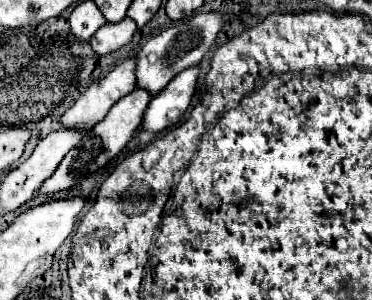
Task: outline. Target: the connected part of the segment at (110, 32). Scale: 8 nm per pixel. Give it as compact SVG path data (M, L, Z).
M123 18L123 22L117 24L105 24L95 32L95 36L89 40L95 54L111 54L119 50L121 46L129 44L135 34L135 22L129 18Z

